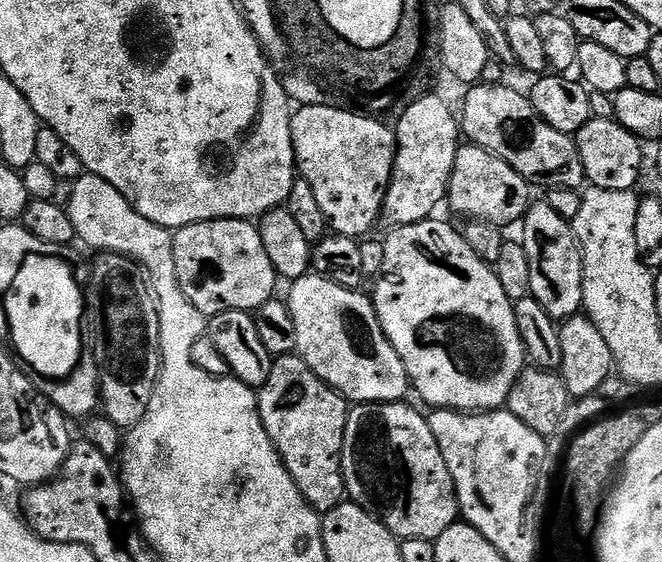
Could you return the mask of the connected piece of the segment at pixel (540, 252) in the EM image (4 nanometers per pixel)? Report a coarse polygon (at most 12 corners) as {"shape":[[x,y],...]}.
{"shape":[[529,203],[530,295],[557,322],[584,307],[584,259],[569,221]]}

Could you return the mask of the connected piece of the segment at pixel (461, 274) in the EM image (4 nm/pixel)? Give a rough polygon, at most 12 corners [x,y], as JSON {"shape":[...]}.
{"shape":[[389,231],[376,317],[428,406],[503,409],[514,301],[463,231]]}

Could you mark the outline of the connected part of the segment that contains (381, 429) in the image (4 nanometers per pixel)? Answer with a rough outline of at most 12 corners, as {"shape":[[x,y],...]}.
{"shape":[[356,404],[342,442],[351,503],[400,540],[460,516],[422,411]]}

